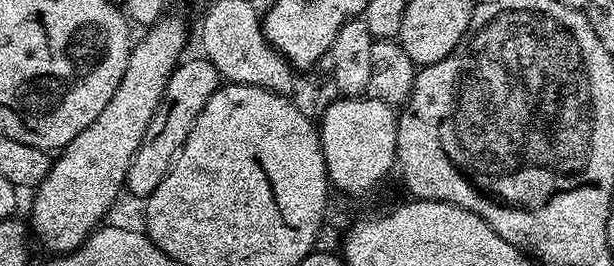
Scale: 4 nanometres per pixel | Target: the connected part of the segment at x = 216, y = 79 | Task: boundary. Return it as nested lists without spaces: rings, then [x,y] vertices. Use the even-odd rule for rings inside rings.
[[[186,57],[177,63],[173,74],[167,80],[167,88],[159,100],[159,108],[155,116],[151,116],[151,124],[147,124],[147,136],[143,136],[143,144],[139,144],[139,152],[131,160],[131,168],[127,168],[124,189],[129,190],[138,200],[144,200],[163,184],[163,176],[167,176],[174,158],[183,148],[187,136],[191,136],[191,128],[195,128],[195,120],[199,120],[199,112],[207,108],[207,100],[222,85],[223,79],[216,67],[208,58]]]

